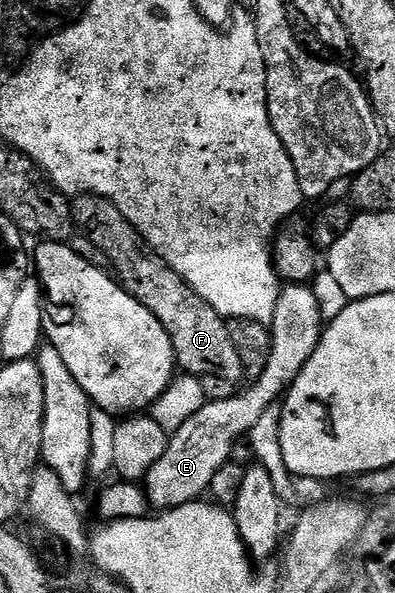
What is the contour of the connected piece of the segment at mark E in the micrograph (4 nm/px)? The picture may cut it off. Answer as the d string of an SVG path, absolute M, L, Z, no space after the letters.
M287 283L282 288L283 294L275 301L275 321L270 326L271 356L264 373L247 385L247 393L240 392L224 402L206 402L187 423L170 434L165 455L149 467L145 478L147 503L152 510L176 509L190 501L200 500L210 490L217 471L232 460L231 452L239 437L248 436L265 409L284 396L305 363L309 363L325 328L317 295L307 283Z

